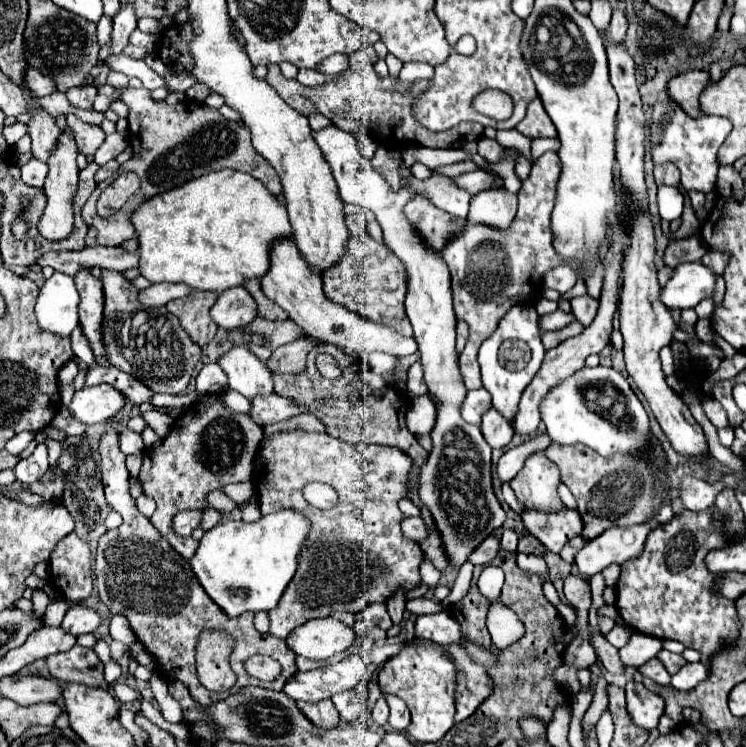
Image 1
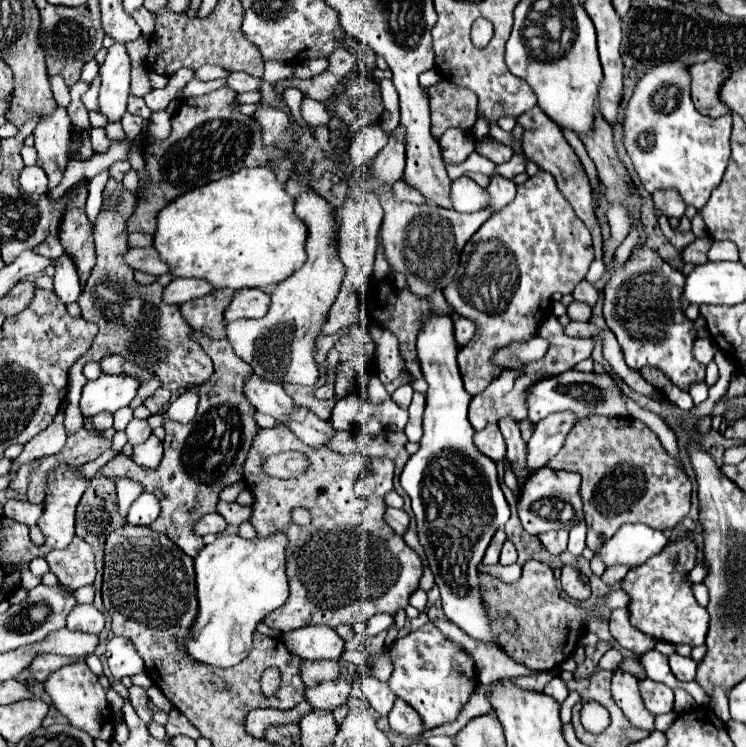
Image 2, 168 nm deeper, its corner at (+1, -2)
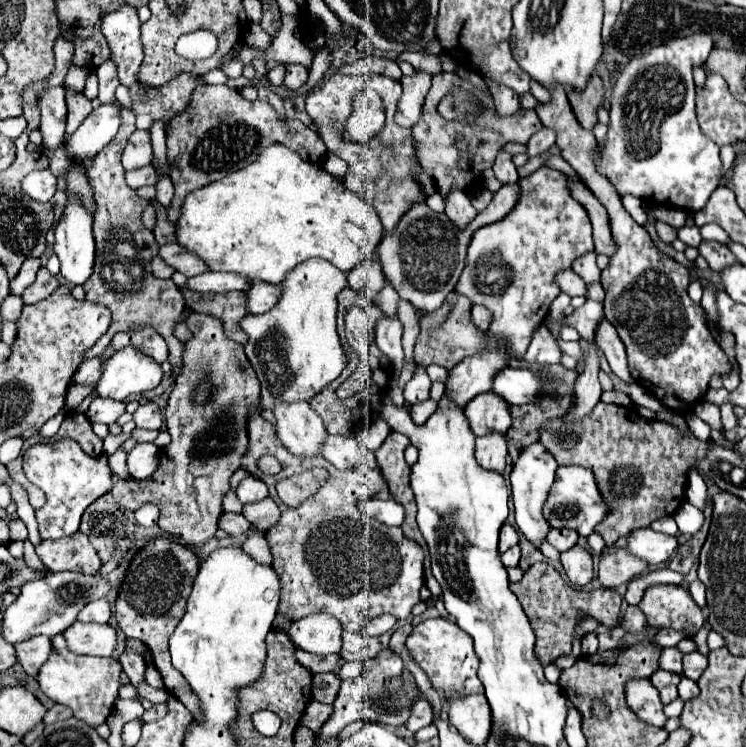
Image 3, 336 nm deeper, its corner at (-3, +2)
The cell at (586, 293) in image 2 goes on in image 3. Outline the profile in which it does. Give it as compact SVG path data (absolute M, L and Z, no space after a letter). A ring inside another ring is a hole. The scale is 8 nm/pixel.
M587 252L579 260L575 260L571 266L587 284L597 282L601 278L601 270L595 264L595 256L597 256L597 252Z

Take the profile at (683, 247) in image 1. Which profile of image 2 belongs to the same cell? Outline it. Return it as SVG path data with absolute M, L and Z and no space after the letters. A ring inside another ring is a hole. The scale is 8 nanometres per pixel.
M705 236L705 238L697 238L695 242L691 242L683 252L681 252L681 256L683 256L683 262L685 264L703 264L703 262L707 262L707 252L709 252L709 248L711 248L711 238L709 236Z

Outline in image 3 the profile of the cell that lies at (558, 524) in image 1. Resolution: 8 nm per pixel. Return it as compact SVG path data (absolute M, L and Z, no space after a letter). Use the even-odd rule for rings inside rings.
M553 528L549 532L549 536L547 536L547 542L551 546L555 546L559 552L563 552L563 550L573 548L577 544L577 538L579 538L579 534L575 530L569 530L569 528Z

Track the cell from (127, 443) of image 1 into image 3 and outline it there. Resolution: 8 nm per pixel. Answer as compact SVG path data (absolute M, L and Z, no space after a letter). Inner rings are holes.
M149 400L145 406L139 406L137 412L133 414L133 420L137 428L147 428L147 430L161 430L163 426L163 412L155 400Z

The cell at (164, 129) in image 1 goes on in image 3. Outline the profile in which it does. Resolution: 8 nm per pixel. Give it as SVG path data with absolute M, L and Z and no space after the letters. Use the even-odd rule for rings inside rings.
M207 86L195 92L195 100L199 100L197 112L187 112L187 116L179 116L175 120L173 132L179 132L179 156L171 166L171 180L175 186L173 202L167 210L167 218L171 222L179 220L179 212L183 200L189 192L199 190L215 180L221 180L247 164L251 164L265 146L275 142L289 146L299 152L299 156L307 162L319 162L325 156L327 148L317 132L309 130L299 120L281 120L271 104L255 100L249 102L239 94L239 90L227 86Z

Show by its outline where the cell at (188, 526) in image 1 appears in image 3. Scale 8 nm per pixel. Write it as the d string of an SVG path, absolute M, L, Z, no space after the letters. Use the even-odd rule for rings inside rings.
M225 512L219 518L219 528L225 530L227 534L235 536L235 534L245 534L251 528L251 524L247 522L247 518L243 514L229 514L229 512Z

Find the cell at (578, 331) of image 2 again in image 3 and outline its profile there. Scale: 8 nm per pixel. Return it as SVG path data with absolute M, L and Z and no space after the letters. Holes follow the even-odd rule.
M603 320L603 324L599 324L599 332L595 334L595 340L599 344L599 350L605 354L605 358L609 360L611 370L623 380L623 382L631 382L631 376L627 372L627 358L625 358L625 346L621 342L621 338L617 336L617 330L611 322Z

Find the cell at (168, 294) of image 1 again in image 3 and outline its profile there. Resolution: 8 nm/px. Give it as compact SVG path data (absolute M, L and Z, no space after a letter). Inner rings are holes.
M211 270L187 280L187 288L197 290L197 292L211 292L211 294L229 292L229 290L247 292L251 288L251 284L253 284L253 280L249 280L247 276L229 274L229 272L211 272Z

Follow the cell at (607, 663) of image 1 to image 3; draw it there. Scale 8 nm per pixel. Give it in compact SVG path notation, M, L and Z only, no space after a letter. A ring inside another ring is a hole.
M629 680L627 684L627 704L637 712L637 716L651 724L663 728L667 716L663 714L663 702L657 688L649 680Z

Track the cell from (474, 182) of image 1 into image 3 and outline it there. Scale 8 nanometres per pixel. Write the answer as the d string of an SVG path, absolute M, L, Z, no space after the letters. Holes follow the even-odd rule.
M543 128L543 130L539 130L539 132L535 132L533 136L531 136L531 140L529 140L529 144L527 144L527 156L529 158L533 158L533 156L539 156L539 154L543 154L545 150L549 150L551 146L555 144L555 130L551 130L551 128Z

